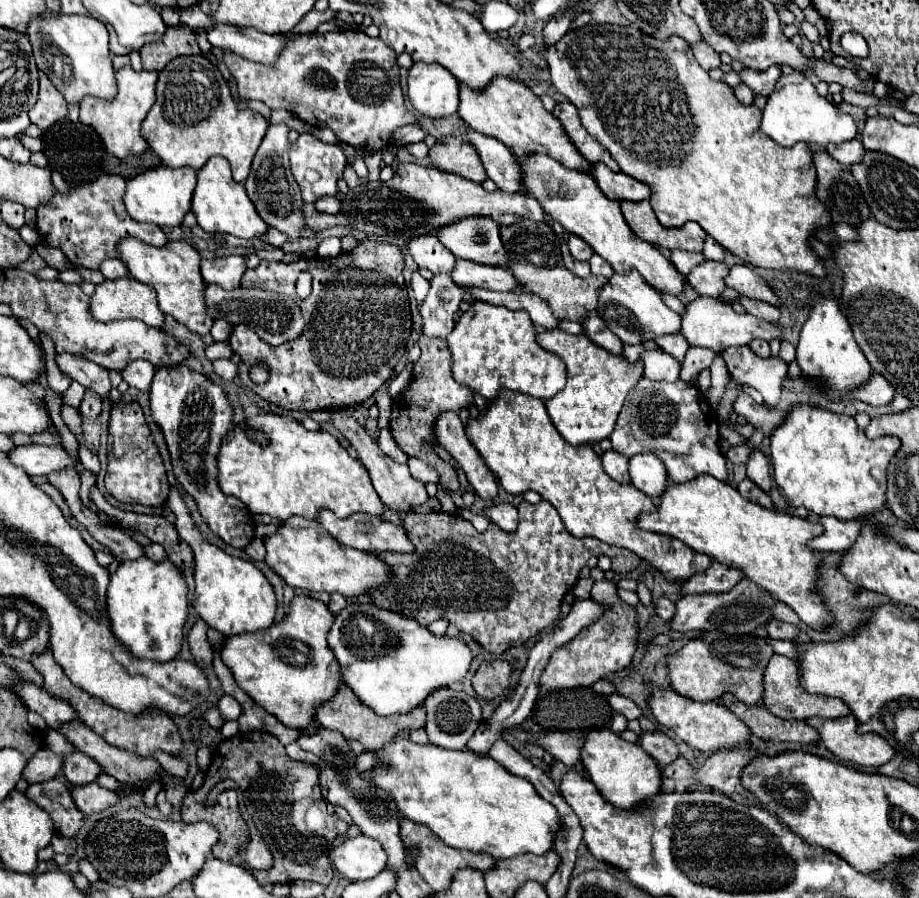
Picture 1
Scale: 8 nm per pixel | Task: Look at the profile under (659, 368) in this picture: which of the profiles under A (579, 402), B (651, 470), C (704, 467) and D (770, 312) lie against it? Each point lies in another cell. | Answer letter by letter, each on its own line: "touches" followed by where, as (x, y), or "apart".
A: touches (643, 367)
B: apart
C: touches (660, 380)
D: apart

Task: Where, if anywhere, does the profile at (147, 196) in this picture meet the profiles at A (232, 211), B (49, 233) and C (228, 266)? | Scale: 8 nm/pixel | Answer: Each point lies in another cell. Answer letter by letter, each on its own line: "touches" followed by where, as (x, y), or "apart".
A: touches (193, 190)
B: touches (129, 213)
C: apart

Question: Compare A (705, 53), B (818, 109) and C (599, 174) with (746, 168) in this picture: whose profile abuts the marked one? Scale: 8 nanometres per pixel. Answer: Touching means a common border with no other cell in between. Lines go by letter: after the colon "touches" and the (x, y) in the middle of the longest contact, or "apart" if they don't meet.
A: touches (697, 60)
B: touches (776, 141)
C: touches (639, 181)

